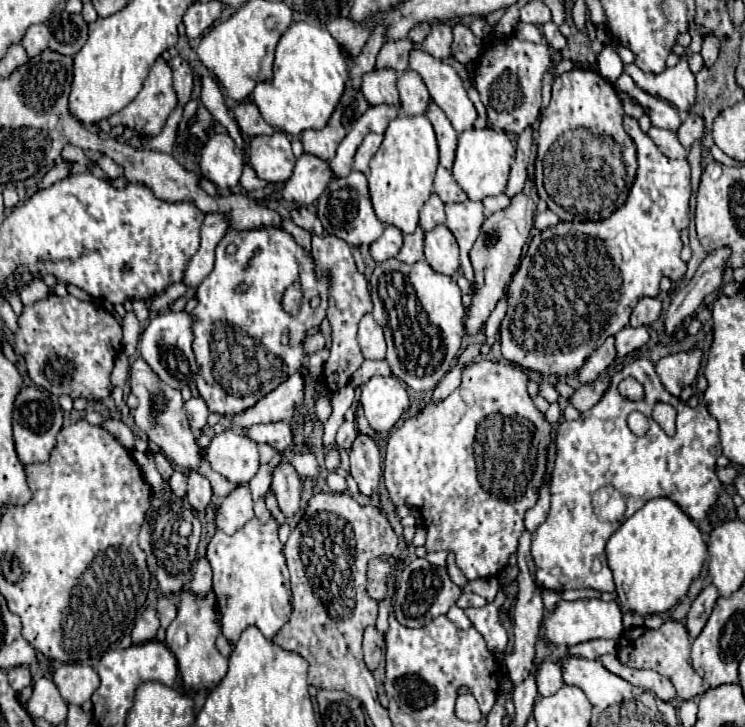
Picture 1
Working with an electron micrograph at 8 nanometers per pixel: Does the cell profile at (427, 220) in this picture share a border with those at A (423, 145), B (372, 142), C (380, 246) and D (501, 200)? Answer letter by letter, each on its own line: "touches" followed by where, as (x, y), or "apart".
A: touches (421, 208)
B: apart
C: apart
D: apart

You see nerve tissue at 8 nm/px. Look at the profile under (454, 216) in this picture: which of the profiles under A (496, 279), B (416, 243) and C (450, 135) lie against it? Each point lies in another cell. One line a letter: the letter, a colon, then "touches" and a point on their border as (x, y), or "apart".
A: touches (469, 253)
B: apart
C: apart

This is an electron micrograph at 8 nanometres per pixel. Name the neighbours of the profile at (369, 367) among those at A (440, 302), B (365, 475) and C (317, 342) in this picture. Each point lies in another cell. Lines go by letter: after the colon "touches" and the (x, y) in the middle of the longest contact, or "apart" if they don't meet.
A: touches (389, 365)
B: apart
C: apart

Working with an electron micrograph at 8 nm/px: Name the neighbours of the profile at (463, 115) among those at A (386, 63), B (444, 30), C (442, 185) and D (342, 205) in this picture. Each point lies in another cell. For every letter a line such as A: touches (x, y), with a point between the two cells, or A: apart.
A: touches (408, 56)
B: touches (430, 53)
C: apart
D: apart

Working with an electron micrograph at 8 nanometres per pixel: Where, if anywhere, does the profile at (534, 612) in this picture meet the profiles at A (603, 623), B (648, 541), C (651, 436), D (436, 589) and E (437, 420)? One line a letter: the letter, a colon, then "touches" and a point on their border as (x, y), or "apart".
A: touches (542, 624)
B: apart
C: touches (534, 563)
D: apart
E: touches (518, 541)

